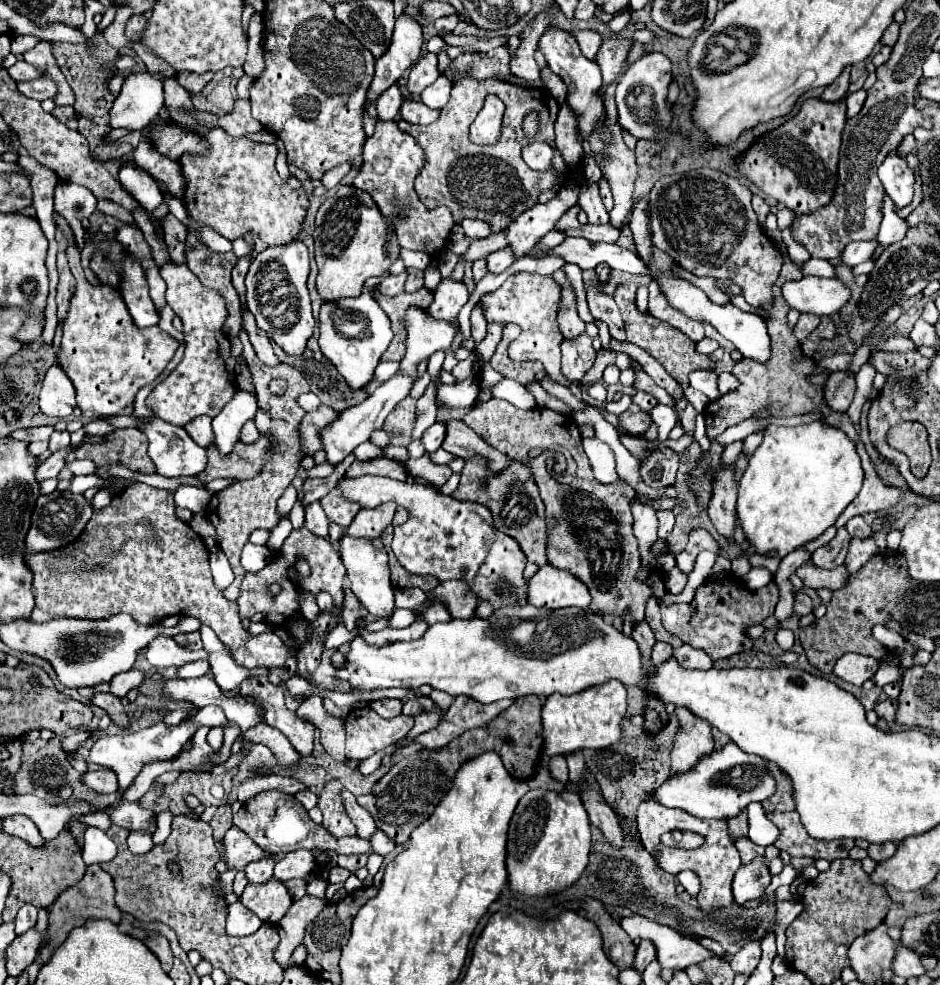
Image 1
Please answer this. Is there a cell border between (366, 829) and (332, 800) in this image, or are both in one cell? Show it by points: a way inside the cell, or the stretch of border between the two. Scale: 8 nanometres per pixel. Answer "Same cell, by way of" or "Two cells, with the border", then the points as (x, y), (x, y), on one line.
Two cells, with the border (343, 788), (343, 804), (345, 805), (348, 817), (352, 820), (352, 823), (354, 824), (355, 836)

